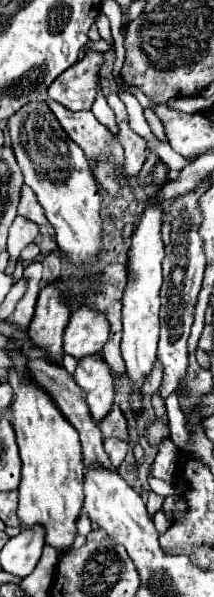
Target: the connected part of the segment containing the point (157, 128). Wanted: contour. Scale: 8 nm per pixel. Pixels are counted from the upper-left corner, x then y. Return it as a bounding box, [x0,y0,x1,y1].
[145,108,167,141]

